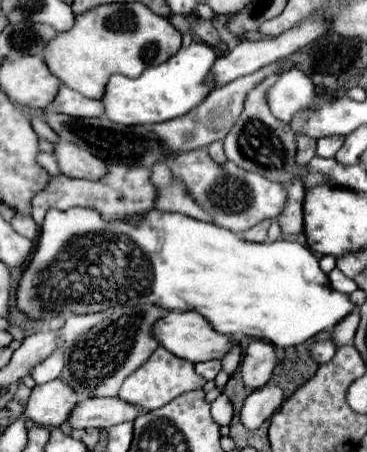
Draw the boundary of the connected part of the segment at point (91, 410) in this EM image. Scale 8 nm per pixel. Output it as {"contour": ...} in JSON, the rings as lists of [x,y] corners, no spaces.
{"contour":[[[98,397],[80,401],[78,407],[72,411],[68,423],[76,429],[88,429],[88,427],[108,429],[114,427],[116,423],[134,421],[144,411],[146,409],[142,409],[140,405],[122,401],[120,397],[102,397],[102,399]]]}

